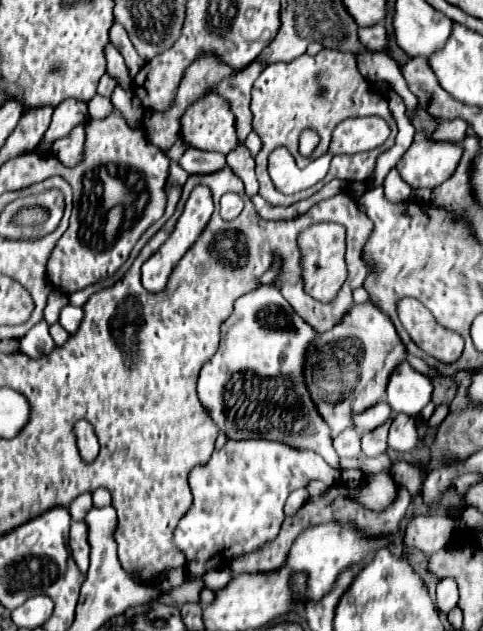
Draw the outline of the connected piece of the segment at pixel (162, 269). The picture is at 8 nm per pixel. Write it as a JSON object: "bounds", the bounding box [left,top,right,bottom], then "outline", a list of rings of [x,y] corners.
{"bounds":[141,185,213,293],"outline":[[[197,185],[197,189],[191,191],[191,195],[189,195],[189,199],[187,199],[187,203],[185,203],[185,209],[183,209],[181,217],[177,219],[177,225],[175,225],[173,233],[169,235],[169,239],[167,239],[167,241],[161,245],[161,249],[159,249],[153,257],[149,257],[149,259],[143,263],[143,267],[141,267],[141,271],[143,271],[143,287],[145,287],[147,291],[155,291],[155,293],[157,293],[157,291],[161,291],[161,289],[165,287],[171,269],[177,265],[177,261],[185,255],[185,251],[187,251],[187,249],[197,241],[197,237],[203,233],[203,229],[207,227],[207,223],[209,223],[209,219],[211,219],[211,213],[213,213],[213,197],[211,197],[211,191],[209,191],[205,185]]]}

